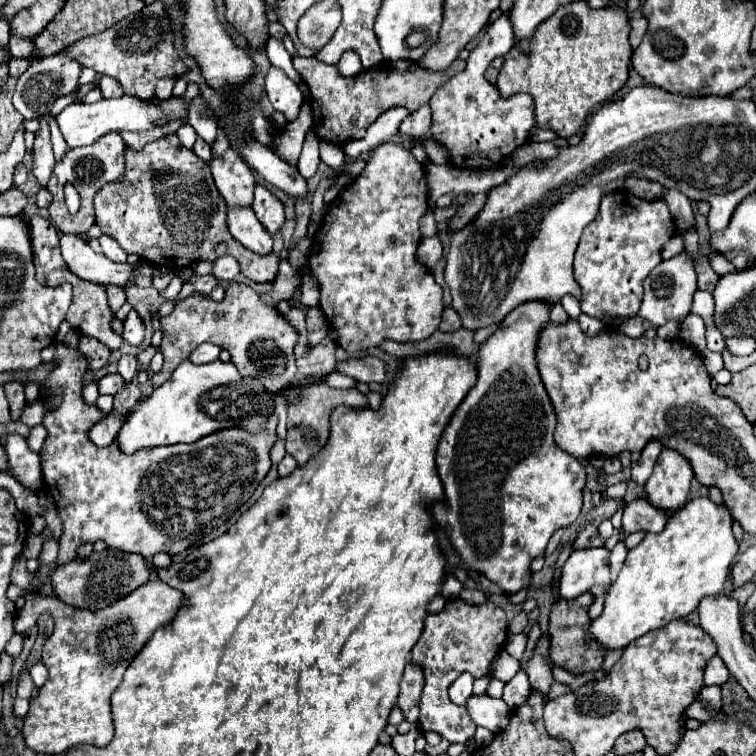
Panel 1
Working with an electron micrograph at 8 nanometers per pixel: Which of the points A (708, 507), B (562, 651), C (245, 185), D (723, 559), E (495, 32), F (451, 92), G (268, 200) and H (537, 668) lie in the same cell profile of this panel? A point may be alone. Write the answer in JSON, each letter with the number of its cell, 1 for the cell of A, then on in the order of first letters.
{"A":1,"B":2,"C":3,"D":1,"E":4,"F":4,"G":5,"H":6}

